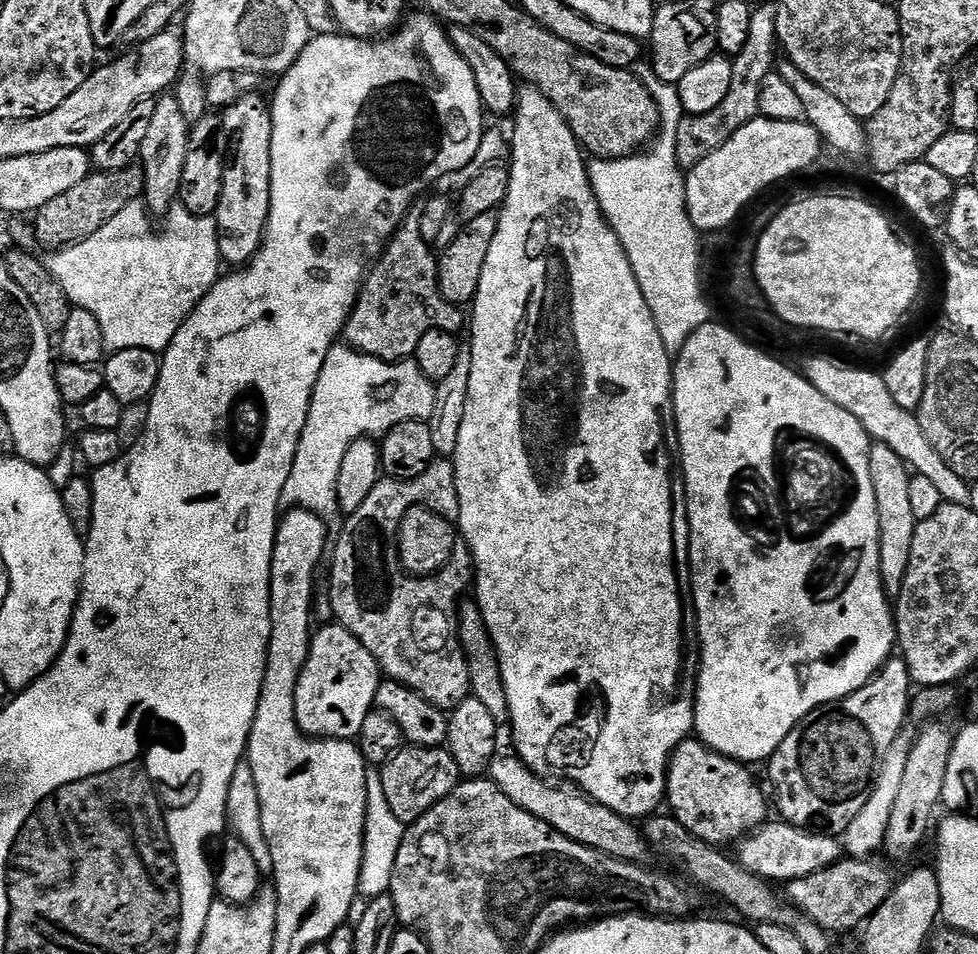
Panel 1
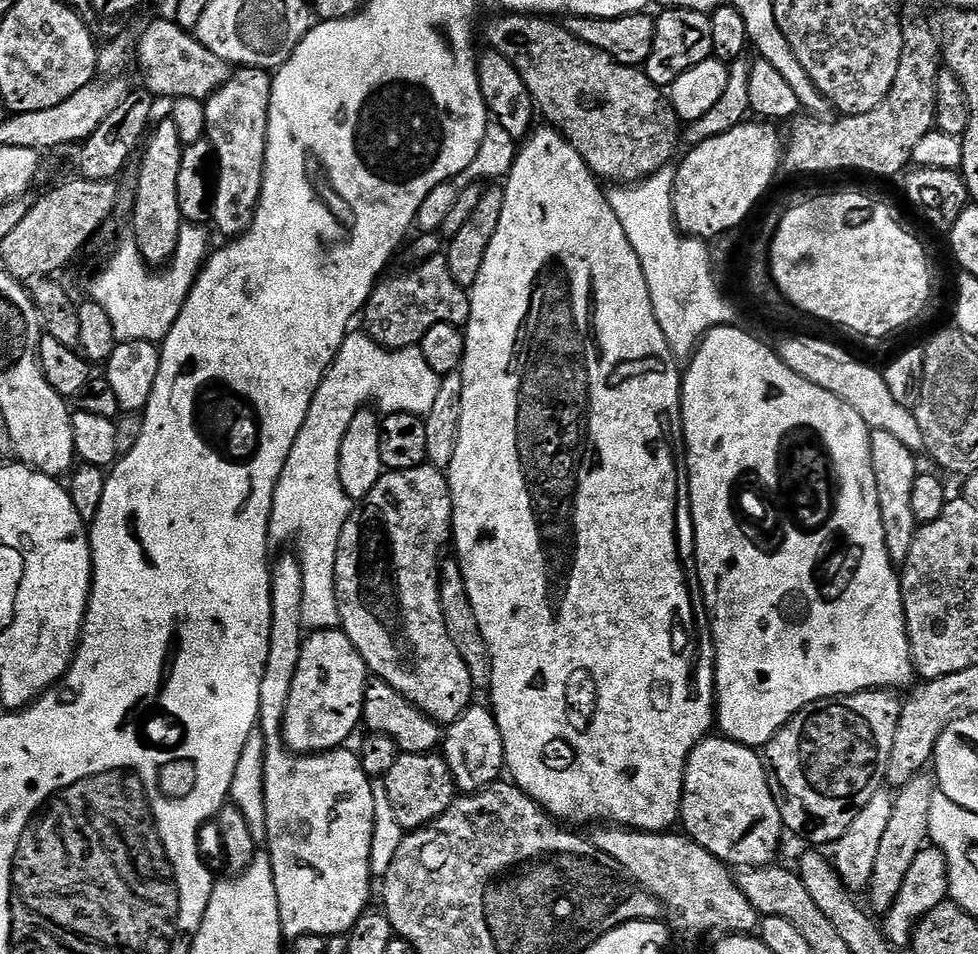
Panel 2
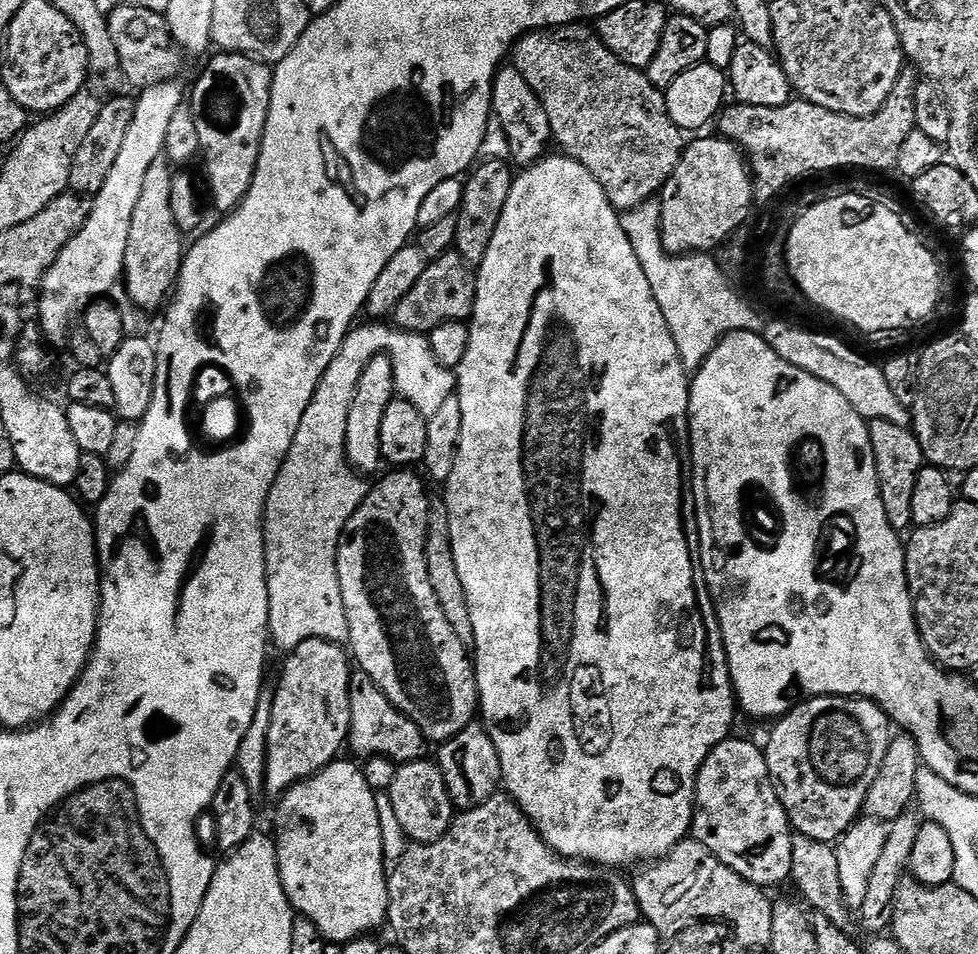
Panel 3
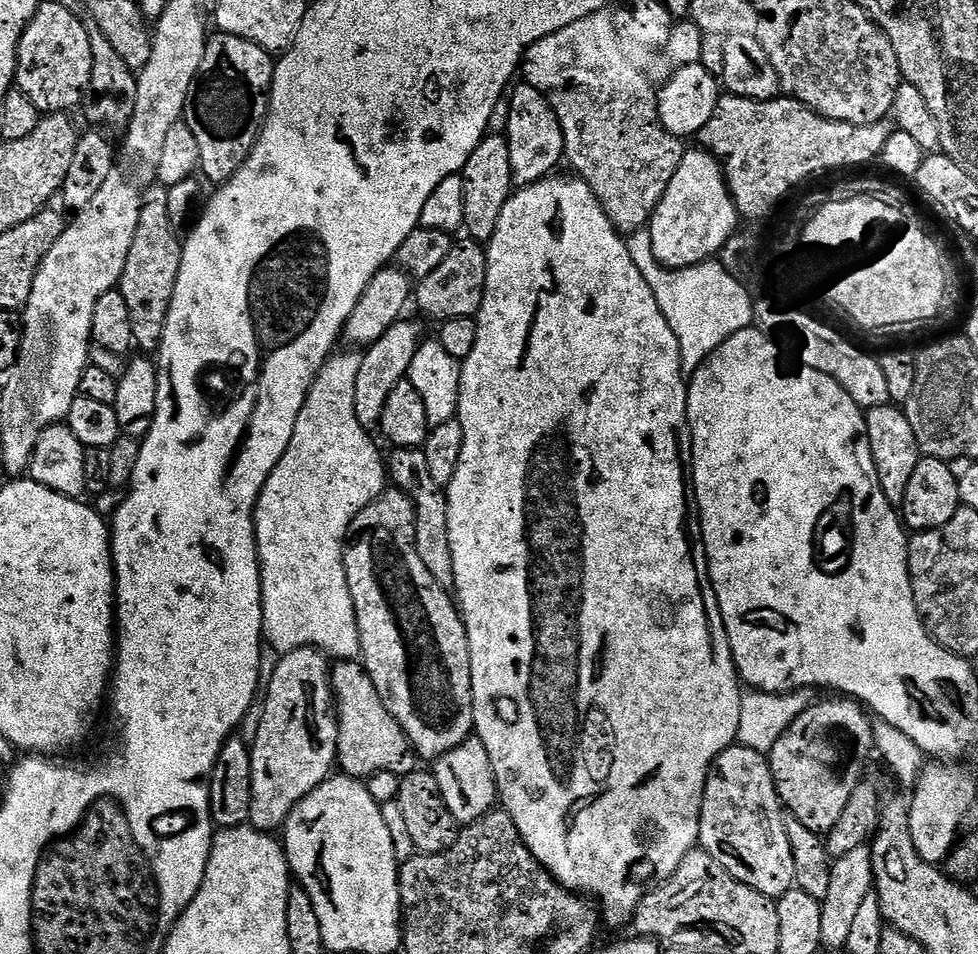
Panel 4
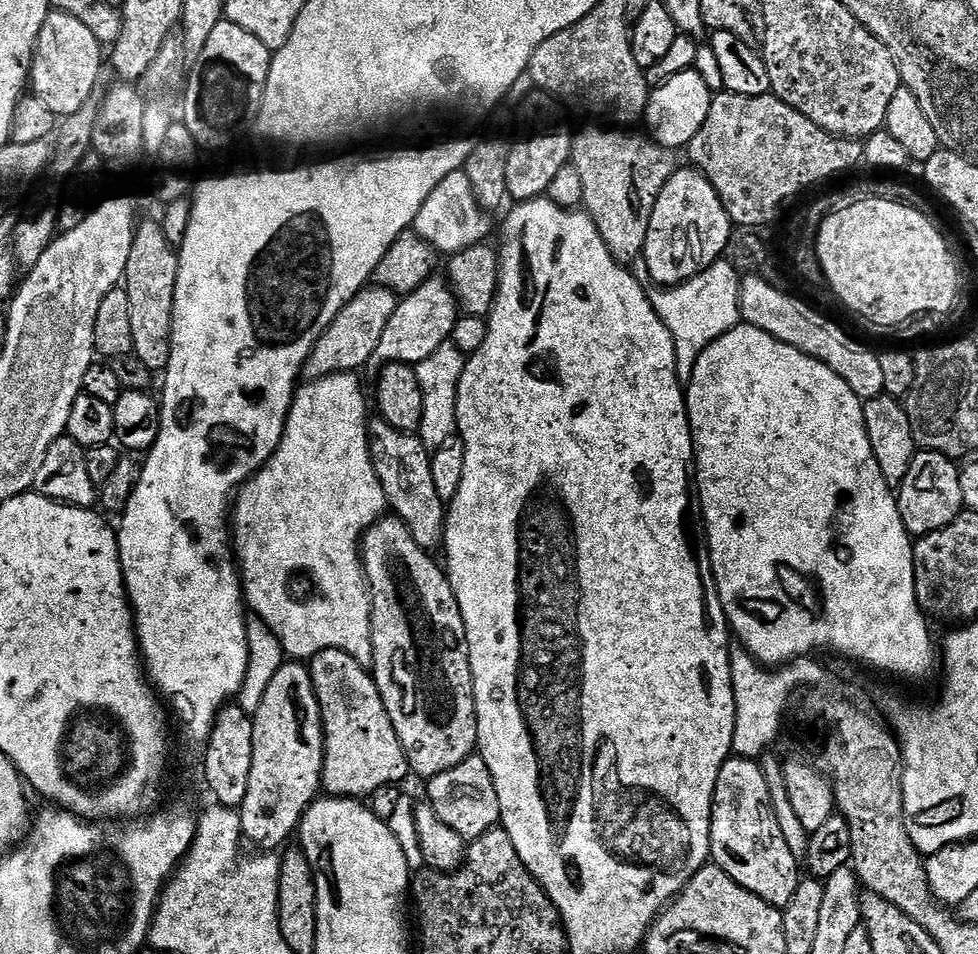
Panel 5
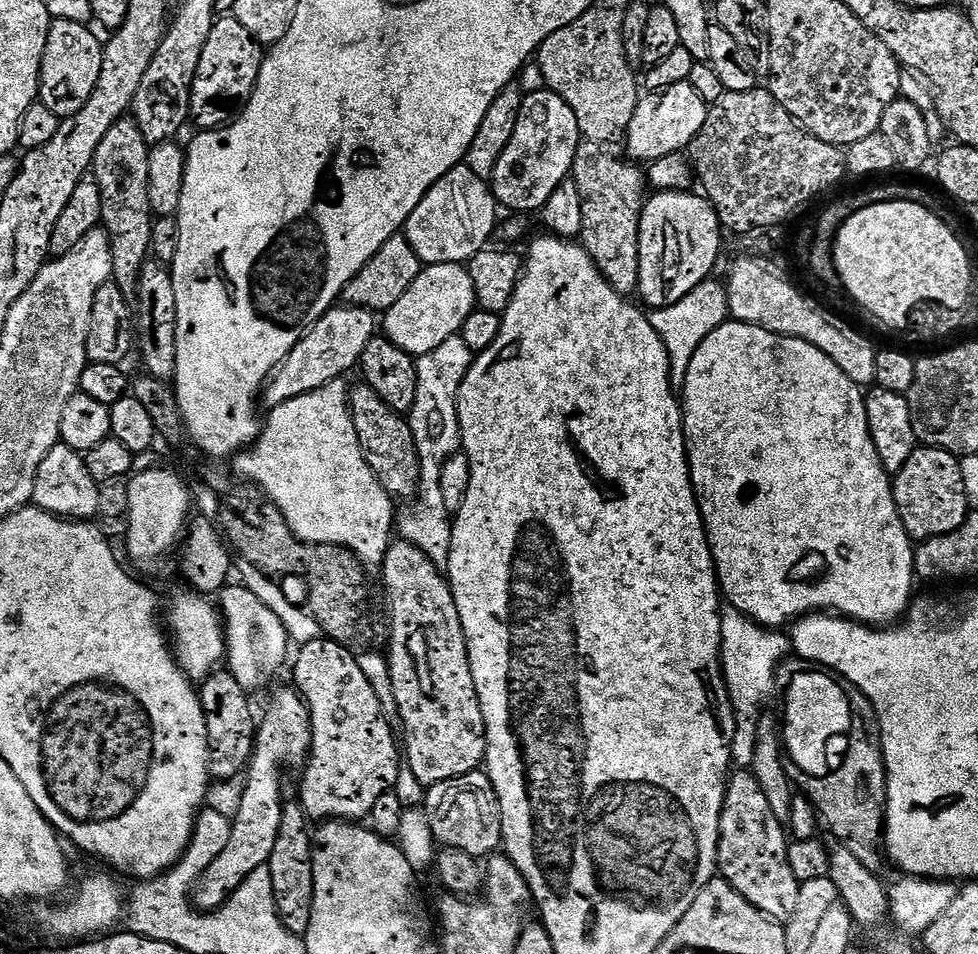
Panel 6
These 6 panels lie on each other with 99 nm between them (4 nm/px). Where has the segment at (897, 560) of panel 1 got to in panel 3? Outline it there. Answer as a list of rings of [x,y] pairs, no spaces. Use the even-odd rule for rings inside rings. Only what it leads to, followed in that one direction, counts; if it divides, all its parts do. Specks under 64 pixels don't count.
[[[873,420],[869,423],[868,433],[870,434],[870,446],[874,450],[874,462],[878,470],[882,506],[886,506],[886,518],[890,518],[890,526],[895,532],[907,533],[913,527],[914,482],[918,478],[920,469],[926,464],[924,451],[911,427],[903,428],[894,422]]]

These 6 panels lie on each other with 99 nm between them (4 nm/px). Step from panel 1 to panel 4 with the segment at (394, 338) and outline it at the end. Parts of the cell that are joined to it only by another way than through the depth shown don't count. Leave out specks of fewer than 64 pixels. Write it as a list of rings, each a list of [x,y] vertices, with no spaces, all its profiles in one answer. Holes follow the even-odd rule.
[[[471,238],[457,239],[446,262],[434,270],[425,280],[419,281],[414,288],[414,304],[417,304],[435,322],[451,320],[453,316],[475,317],[480,311],[480,303],[486,290],[486,266],[488,254],[483,243]]]

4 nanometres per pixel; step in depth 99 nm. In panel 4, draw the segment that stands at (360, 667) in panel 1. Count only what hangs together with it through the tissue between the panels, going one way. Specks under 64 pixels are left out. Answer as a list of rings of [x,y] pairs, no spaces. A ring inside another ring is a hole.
[[[299,648],[283,653],[279,659],[274,664],[269,690],[262,696],[265,713],[262,714],[257,737],[250,744],[252,801],[247,823],[257,831],[269,834],[283,829],[288,816],[300,805],[302,798],[306,798],[319,784],[329,779],[336,764],[336,713],[330,683],[330,664],[325,653],[314,648]]]

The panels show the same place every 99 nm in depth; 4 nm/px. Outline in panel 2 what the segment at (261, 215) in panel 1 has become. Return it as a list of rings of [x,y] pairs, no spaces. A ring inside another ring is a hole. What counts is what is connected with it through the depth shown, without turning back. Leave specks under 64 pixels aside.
[[[237,67],[228,81],[212,96],[203,101],[204,130],[214,153],[214,195],[212,197],[212,224],[224,238],[235,238],[252,224],[252,216],[260,201],[264,181],[264,155],[268,145],[268,107],[272,93],[272,76],[262,68]]]

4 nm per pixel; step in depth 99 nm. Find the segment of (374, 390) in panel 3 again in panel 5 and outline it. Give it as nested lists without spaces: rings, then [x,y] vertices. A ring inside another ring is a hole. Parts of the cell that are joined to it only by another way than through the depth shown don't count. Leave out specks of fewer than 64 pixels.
[[[433,278],[426,281],[422,286],[418,286],[418,290],[414,290],[397,303],[394,314],[378,342],[378,350],[374,350],[371,363],[376,364],[376,366],[385,364],[411,364],[415,366],[421,364],[426,358],[430,358],[430,354],[434,354],[434,350],[438,350],[438,346],[451,341],[457,319],[458,301],[447,279]]]

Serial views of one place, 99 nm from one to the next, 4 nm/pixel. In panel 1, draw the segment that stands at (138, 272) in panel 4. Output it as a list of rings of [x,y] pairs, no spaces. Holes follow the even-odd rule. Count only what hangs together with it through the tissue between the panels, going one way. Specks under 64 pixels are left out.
[[[164,94],[156,100],[138,166],[144,171],[144,195],[142,197],[149,213],[153,217],[163,218],[180,199],[182,169],[186,166],[190,126],[186,122],[182,109],[178,107],[175,95]]]

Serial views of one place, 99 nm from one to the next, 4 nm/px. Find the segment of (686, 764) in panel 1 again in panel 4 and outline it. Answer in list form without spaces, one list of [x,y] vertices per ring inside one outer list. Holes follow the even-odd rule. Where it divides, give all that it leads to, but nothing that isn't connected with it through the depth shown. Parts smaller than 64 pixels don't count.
[[[733,746],[721,754],[712,763],[706,778],[706,790],[702,798],[700,815],[699,847],[708,853],[714,862],[718,862],[734,879],[758,890],[763,896],[779,901],[796,883],[794,874],[794,850],[790,850],[790,838],[787,831],[780,832],[780,819],[786,812],[780,802],[780,796],[774,786],[772,771],[765,753],[755,752],[743,746]]]

